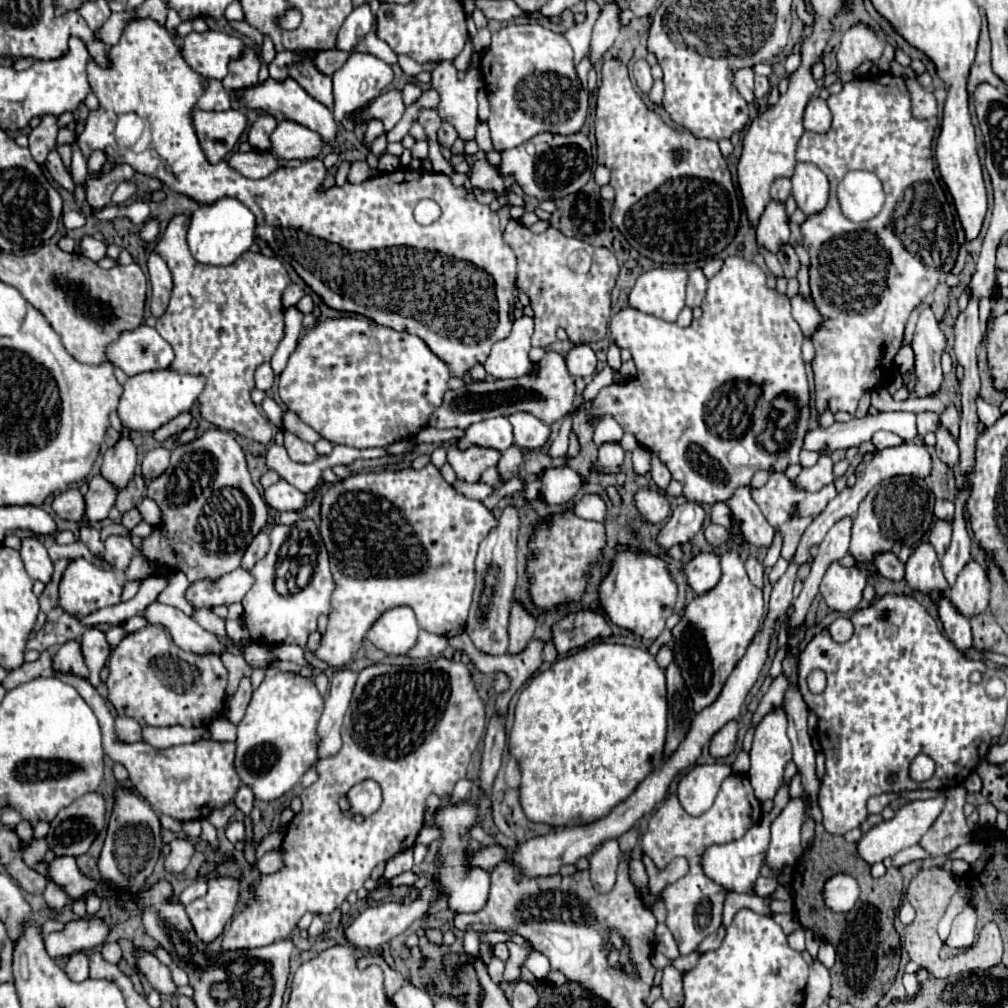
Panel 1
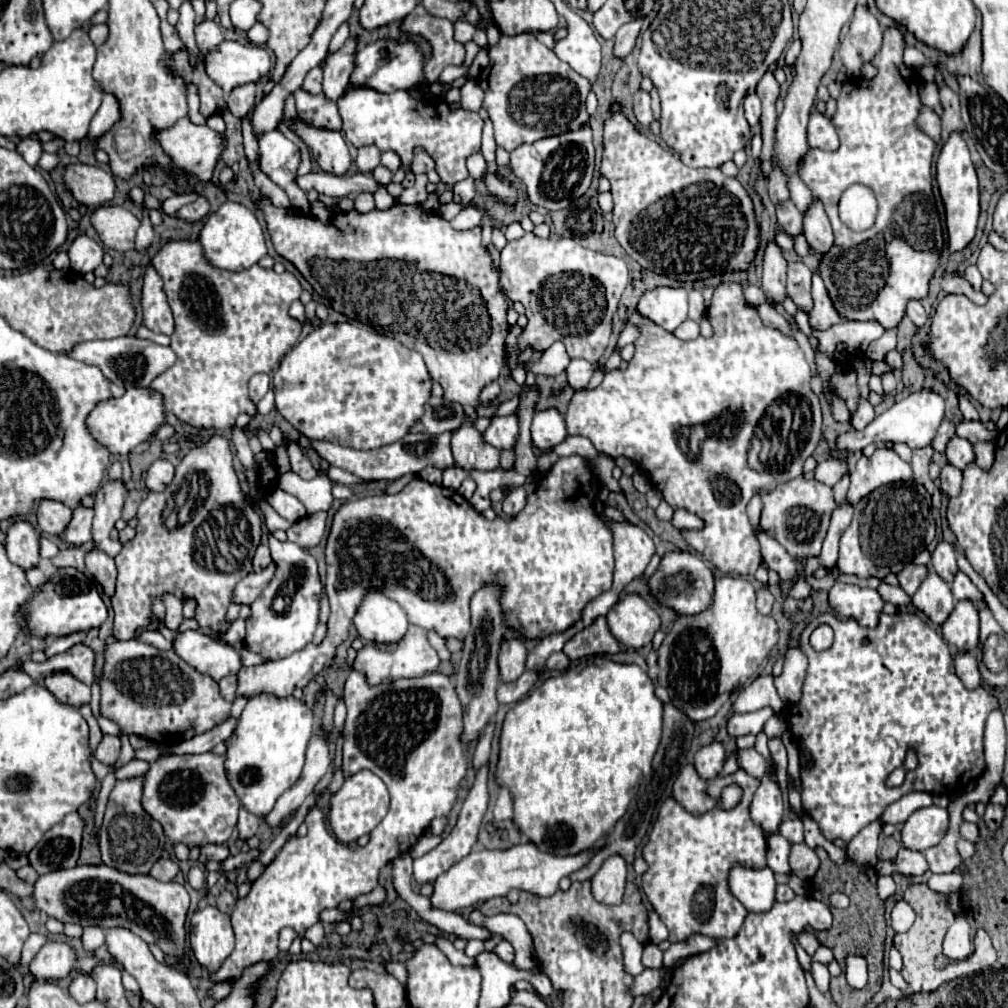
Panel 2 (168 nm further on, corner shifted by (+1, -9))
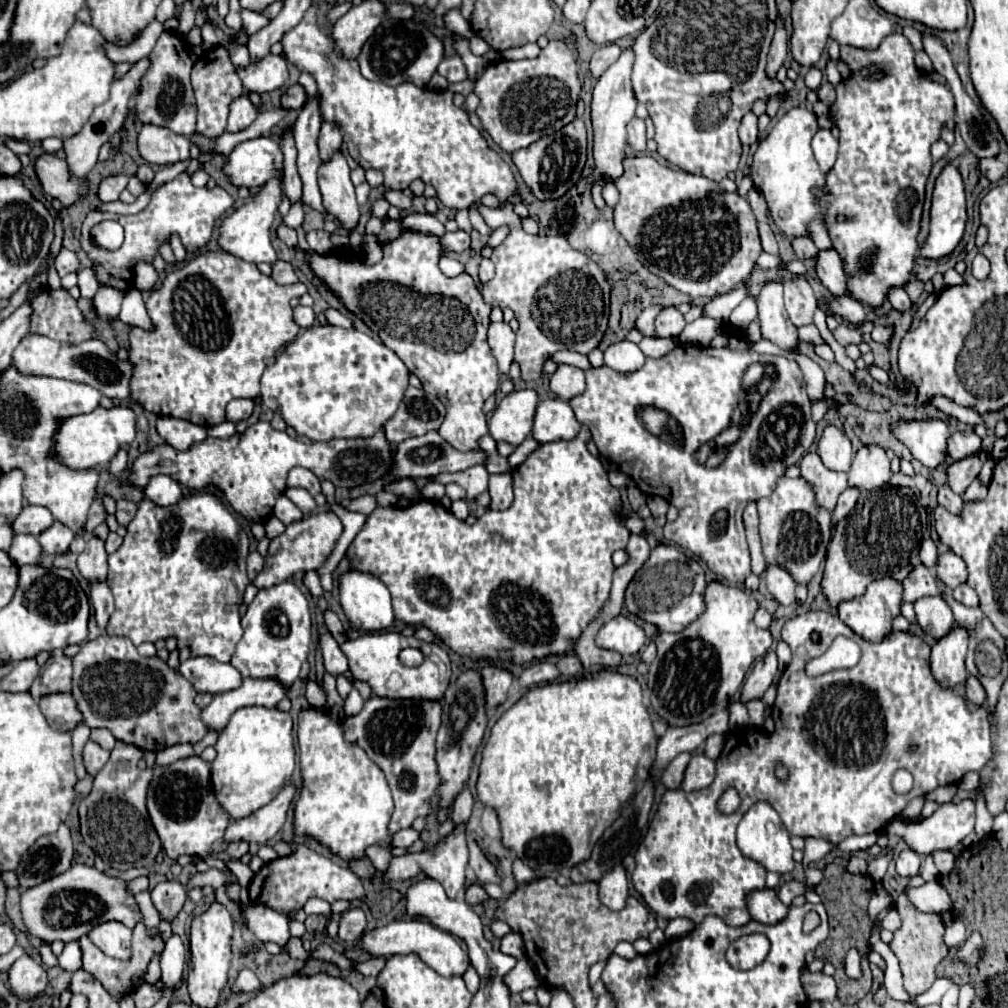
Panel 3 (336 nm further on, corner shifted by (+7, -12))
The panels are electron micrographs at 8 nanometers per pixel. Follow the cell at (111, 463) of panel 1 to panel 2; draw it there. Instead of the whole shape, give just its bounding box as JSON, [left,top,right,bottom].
[93,481,125,557]

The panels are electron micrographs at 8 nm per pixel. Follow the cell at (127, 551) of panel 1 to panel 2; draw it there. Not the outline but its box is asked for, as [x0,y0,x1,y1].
[111,435,261,639]

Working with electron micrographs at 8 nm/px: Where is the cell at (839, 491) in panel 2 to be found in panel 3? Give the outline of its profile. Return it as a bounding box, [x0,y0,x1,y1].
[799,452,847,512]

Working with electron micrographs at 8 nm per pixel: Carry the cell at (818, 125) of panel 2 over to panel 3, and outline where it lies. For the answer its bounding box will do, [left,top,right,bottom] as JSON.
[811,128,837,174]

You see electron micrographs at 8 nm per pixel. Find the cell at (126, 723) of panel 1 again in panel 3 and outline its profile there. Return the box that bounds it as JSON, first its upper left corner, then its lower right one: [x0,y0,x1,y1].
[83,740,111,776]

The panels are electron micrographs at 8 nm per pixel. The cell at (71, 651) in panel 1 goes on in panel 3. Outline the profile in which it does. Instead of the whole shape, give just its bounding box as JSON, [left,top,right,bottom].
[39,694,81,730]

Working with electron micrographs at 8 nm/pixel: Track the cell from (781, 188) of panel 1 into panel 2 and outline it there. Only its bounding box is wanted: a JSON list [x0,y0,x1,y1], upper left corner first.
[777,201,803,237]

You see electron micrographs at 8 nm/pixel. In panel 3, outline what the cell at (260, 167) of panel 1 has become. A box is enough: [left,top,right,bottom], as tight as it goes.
[383,190,411,210]

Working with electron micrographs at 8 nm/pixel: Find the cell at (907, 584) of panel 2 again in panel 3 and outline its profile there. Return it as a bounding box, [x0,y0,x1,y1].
[903,564,939,602]

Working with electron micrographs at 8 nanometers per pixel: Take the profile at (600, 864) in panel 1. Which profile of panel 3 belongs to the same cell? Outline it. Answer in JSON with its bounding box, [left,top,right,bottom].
[597,864,627,910]

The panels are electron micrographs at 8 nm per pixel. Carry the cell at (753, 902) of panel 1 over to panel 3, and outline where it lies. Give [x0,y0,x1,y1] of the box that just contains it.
[801,968,837,1002]

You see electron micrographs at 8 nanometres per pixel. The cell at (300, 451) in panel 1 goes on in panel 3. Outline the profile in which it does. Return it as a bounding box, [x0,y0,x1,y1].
[287,466,321,496]

